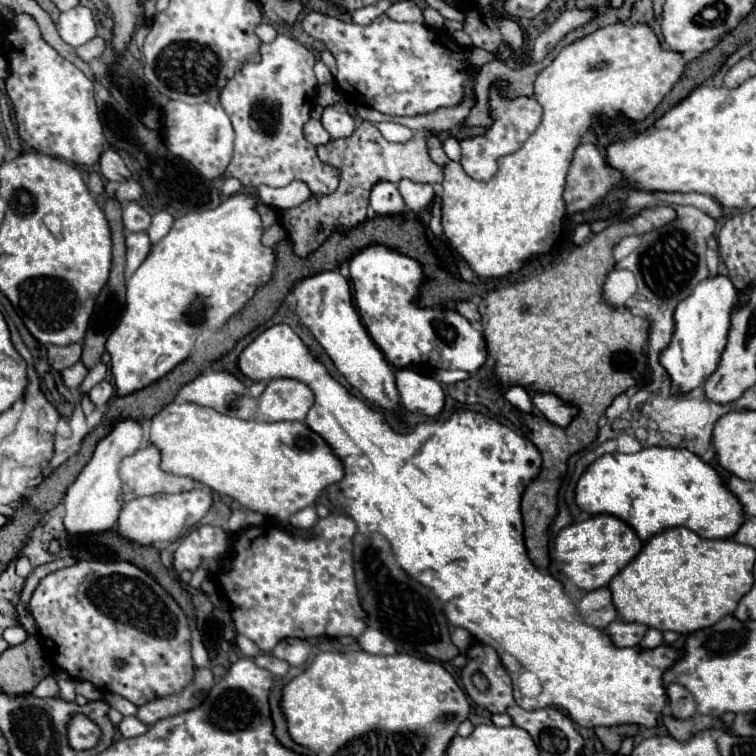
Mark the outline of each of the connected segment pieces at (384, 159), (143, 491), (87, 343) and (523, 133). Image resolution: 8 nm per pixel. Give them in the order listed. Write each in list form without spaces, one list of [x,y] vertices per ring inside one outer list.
[[[362,121],[350,137],[336,141],[332,139],[328,145],[318,147],[318,155],[324,163],[340,169],[340,185],[328,197],[311,196],[302,205],[280,213],[280,225],[286,229],[290,241],[294,243],[294,255],[298,257],[308,257],[314,253],[332,233],[348,233],[352,227],[362,225],[366,221],[368,199],[374,183],[398,183],[400,179],[432,185],[442,183],[442,169],[430,159],[426,139],[422,135],[414,135],[406,143],[390,143],[368,121]]]
[[[142,425],[140,449],[126,457],[120,465],[120,479],[134,495],[156,495],[156,493],[182,493],[192,491],[198,483],[190,477],[170,475],[160,467],[162,455],[158,447],[149,442],[147,431]]]
[[[108,197],[106,205],[104,205],[104,215],[110,223],[110,229],[112,229],[112,271],[110,271],[110,279],[106,283],[106,287],[102,289],[102,293],[98,295],[96,299],[96,307],[94,307],[94,313],[92,313],[92,319],[90,319],[90,327],[86,331],[86,339],[84,339],[84,351],[82,351],[82,363],[90,369],[94,367],[102,353],[104,353],[104,345],[106,345],[106,339],[110,337],[110,333],[114,331],[114,327],[118,325],[124,309],[126,309],[126,285],[124,285],[124,267],[126,267],[126,243],[124,243],[124,225],[122,225],[122,205],[116,197]]]
[[[496,81],[490,85],[488,107],[490,107],[492,125],[486,127],[486,135],[476,135],[474,139],[460,141],[460,147],[462,147],[460,165],[472,179],[488,181],[498,171],[498,165],[496,165],[498,157],[518,151],[518,147],[522,147],[522,143],[534,133],[534,129],[542,121],[542,107],[534,97],[520,95],[520,97],[508,99],[502,95],[506,87],[508,87],[508,81]]]

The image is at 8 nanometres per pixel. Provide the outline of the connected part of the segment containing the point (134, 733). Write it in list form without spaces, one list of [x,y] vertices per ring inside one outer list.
[[[124,717],[122,723],[118,725],[118,729],[124,737],[138,737],[148,731],[148,725],[142,723],[138,717]]]

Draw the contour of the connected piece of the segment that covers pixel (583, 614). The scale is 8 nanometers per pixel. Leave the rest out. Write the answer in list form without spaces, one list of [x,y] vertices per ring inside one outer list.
[[[600,587],[596,591],[586,593],[578,603],[578,617],[592,627],[606,629],[618,617],[618,611],[612,603],[610,589]]]

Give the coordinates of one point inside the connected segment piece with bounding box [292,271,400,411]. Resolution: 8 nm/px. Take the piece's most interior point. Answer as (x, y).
(325, 306)

